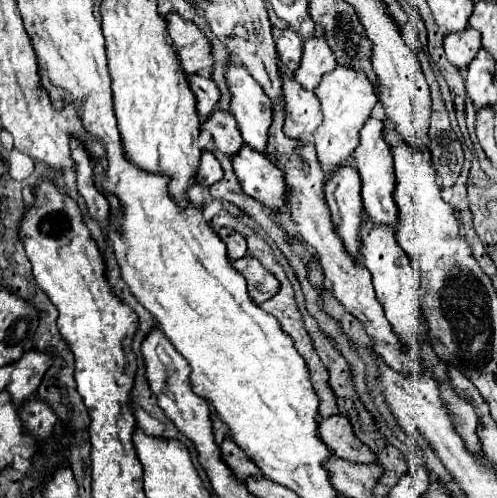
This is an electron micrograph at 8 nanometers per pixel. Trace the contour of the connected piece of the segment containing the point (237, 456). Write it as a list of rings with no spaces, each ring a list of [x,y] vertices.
[[[228,435],[222,441],[222,457],[224,461],[232,467],[232,471],[236,473],[236,477],[240,477],[240,481],[246,481],[246,477],[254,475],[260,477],[260,469],[256,469],[256,465],[252,463],[252,459],[234,443],[234,439]]]

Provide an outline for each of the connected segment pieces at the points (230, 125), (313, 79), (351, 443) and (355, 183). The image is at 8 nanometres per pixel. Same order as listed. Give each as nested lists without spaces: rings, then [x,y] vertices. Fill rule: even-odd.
[[[224,111],[212,113],[212,117],[204,121],[204,127],[210,129],[218,151],[222,151],[228,157],[234,157],[244,145],[244,139],[238,131],[238,123],[230,113],[224,113]]]
[[[316,29],[314,35],[304,39],[304,55],[294,81],[304,85],[308,91],[314,91],[320,83],[320,77],[336,67],[336,57],[324,39],[324,31]]]
[[[344,415],[320,419],[320,437],[338,459],[350,463],[378,463],[378,457],[352,431],[352,423]]]
[[[350,163],[340,165],[326,181],[324,195],[336,233],[340,233],[344,245],[348,245],[348,253],[356,257],[356,225],[360,225],[360,213],[364,213],[360,201],[360,175],[356,169]]]

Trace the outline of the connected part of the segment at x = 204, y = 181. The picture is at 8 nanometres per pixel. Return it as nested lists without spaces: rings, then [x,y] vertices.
[[[202,151],[202,157],[200,157],[200,167],[196,171],[196,181],[200,185],[214,185],[216,181],[220,181],[222,177],[222,167],[220,167],[220,161],[210,153],[210,151]]]

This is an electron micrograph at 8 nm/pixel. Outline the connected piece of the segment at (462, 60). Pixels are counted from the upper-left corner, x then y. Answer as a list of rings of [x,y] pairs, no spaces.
[[[466,27],[458,33],[448,33],[444,37],[444,51],[452,65],[464,67],[480,51],[480,33],[476,33],[476,29],[472,27]]]

